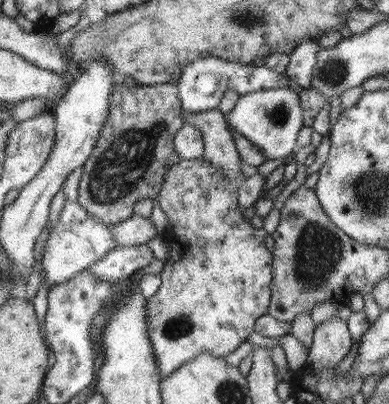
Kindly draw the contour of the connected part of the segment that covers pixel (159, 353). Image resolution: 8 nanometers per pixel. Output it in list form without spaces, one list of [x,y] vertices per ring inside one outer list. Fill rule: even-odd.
[[[205,157],[196,158],[193,160],[183,160],[176,162],[165,174],[161,183],[161,190],[157,196],[157,202],[161,206],[167,220],[169,221],[169,228],[171,228],[171,238],[173,242],[170,243],[170,253],[166,261],[164,261],[164,268],[160,273],[161,285],[157,292],[146,300],[147,309],[147,338],[151,341],[151,350],[153,350],[153,358],[157,360],[157,368],[163,377],[170,375],[177,370],[179,366],[191,362],[197,354],[211,354],[215,358],[227,357],[230,353],[237,350],[242,342],[247,341],[247,337],[255,330],[257,320],[268,312],[268,306],[271,302],[270,284],[272,281],[272,260],[274,256],[267,247],[265,247],[263,238],[265,238],[264,230],[255,230],[249,220],[243,217],[243,209],[238,203],[238,192],[230,185],[226,178],[222,175],[222,170],[213,166],[210,162],[205,160]]]

